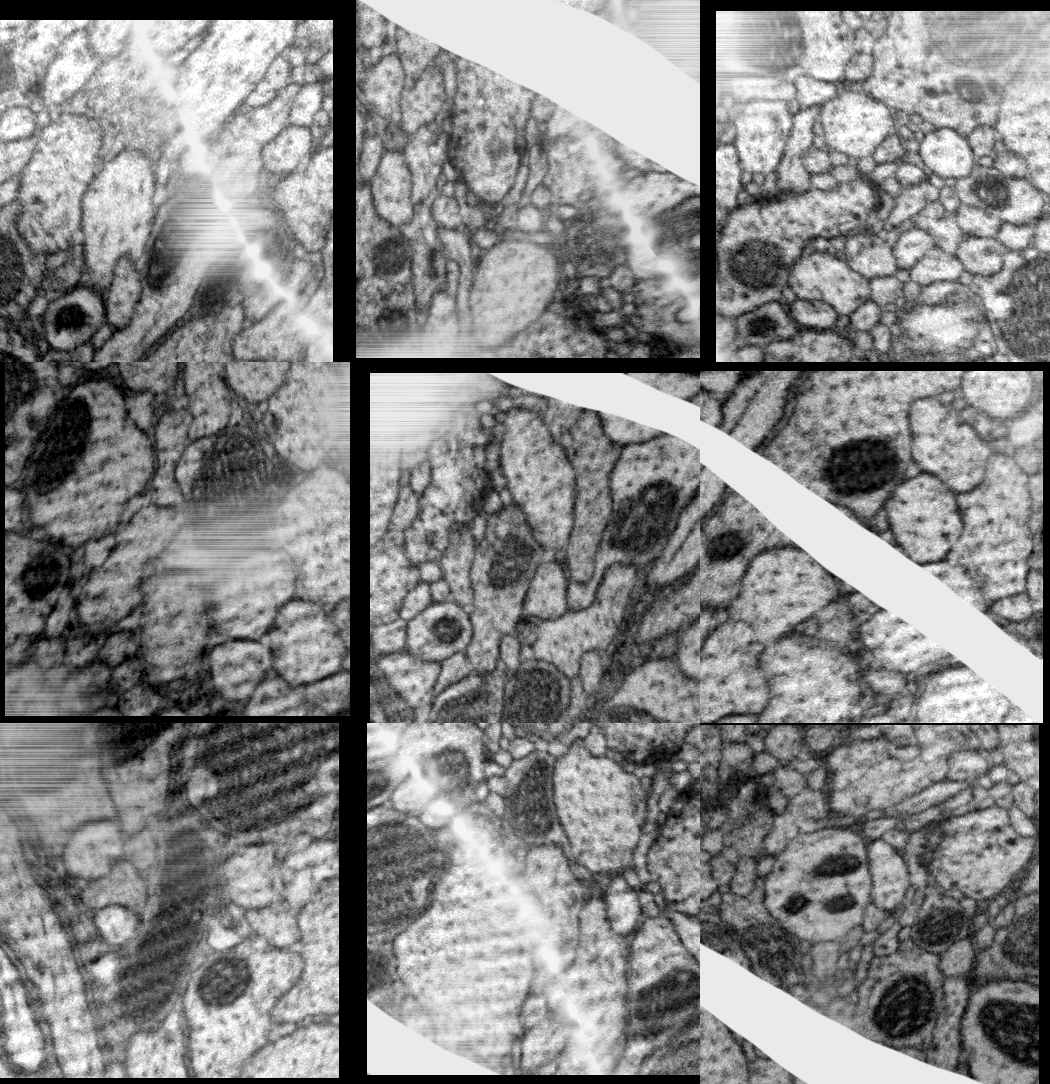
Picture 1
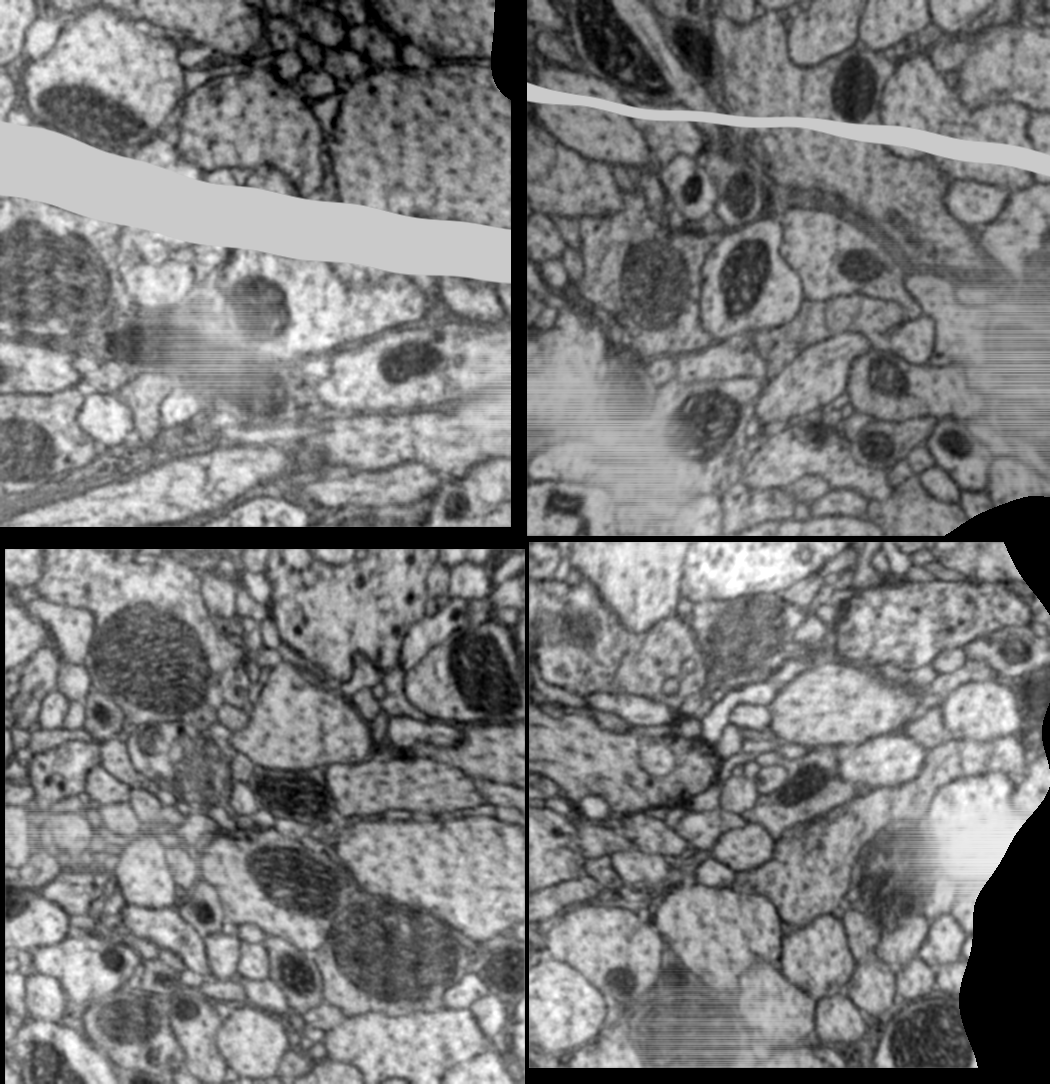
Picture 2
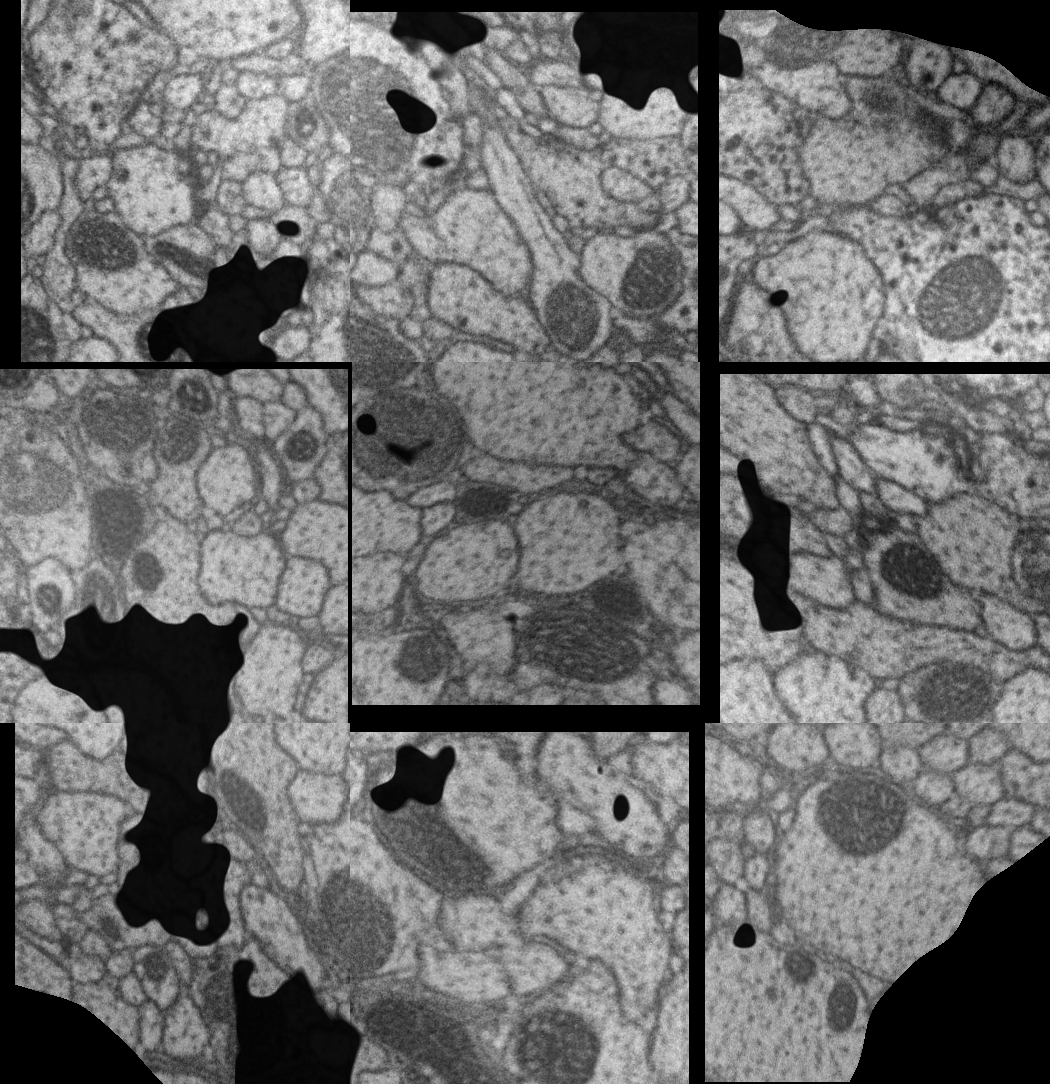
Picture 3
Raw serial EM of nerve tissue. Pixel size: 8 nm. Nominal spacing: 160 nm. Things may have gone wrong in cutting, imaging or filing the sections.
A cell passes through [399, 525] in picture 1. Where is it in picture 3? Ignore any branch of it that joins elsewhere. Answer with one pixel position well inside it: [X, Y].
[36, 915]

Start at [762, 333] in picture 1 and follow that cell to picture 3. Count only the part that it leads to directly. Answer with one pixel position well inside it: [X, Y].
[291, 341]

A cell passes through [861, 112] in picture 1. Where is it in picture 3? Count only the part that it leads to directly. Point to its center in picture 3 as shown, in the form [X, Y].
[153, 189]

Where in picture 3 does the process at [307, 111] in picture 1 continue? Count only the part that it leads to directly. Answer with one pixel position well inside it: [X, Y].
[43, 394]

